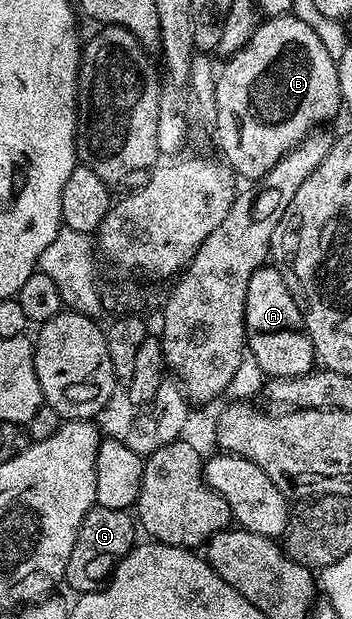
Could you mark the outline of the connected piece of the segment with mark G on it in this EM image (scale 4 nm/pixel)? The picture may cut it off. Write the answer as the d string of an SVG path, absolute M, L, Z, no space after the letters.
M98 506L90 508L81 522L77 542L73 542L73 554L69 554L69 562L65 566L65 584L75 594L99 591L115 573L115 567L135 547L135 528L137 532L137 524L130 511L109 510Z

